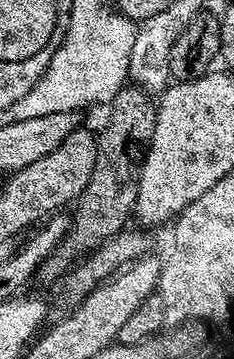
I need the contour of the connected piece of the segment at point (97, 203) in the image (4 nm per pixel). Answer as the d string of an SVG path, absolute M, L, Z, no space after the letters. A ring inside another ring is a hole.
M126 87L113 96L113 110L109 122L96 134L95 171L91 171L91 183L81 192L75 202L77 210L71 213L69 229L39 268L39 277L56 282L64 277L71 266L80 261L91 249L96 249L105 238L126 228L128 217L134 216L133 208L139 191L141 164L145 161L145 150L155 127L157 106L142 90Z

